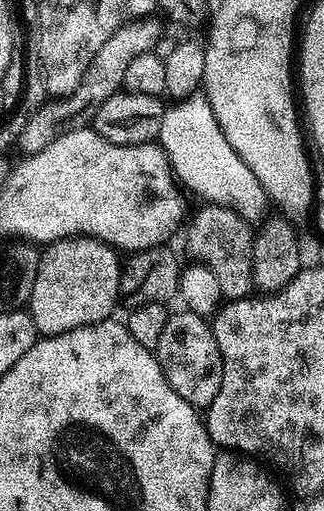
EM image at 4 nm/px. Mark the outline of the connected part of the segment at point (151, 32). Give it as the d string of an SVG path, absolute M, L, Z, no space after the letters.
M145 18L125 22L120 28L116 28L116 32L112 32L112 36L108 36L108 40L104 40L104 44L100 44L100 52L92 56L92 64L88 64L78 87L65 97L51 97L32 115L28 124L24 124L24 132L20 132L16 143L19 155L29 156L40 152L48 148L52 140L73 130L81 130L87 124L93 123L94 111L98 109L98 106L104 104L108 96L117 94L123 89L122 81L129 62L135 56L153 50L154 45L158 43L160 31L157 24L150 21L154 20Z

